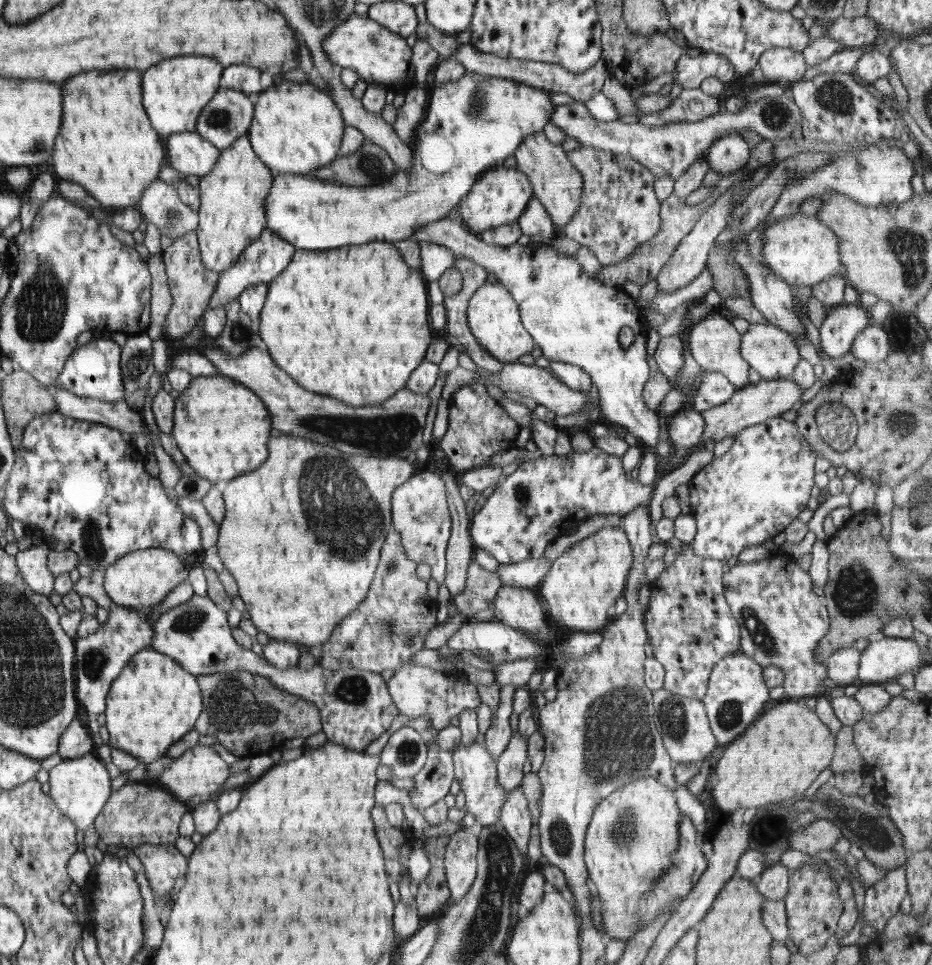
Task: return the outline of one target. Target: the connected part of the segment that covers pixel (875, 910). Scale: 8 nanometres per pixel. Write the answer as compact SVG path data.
M905 865L888 871L884 878L875 882L873 889L866 889L860 918L850 933L843 937L843 945L858 945L862 928L866 924L873 926L877 936L881 936L890 918L899 912L900 904L908 892Z

